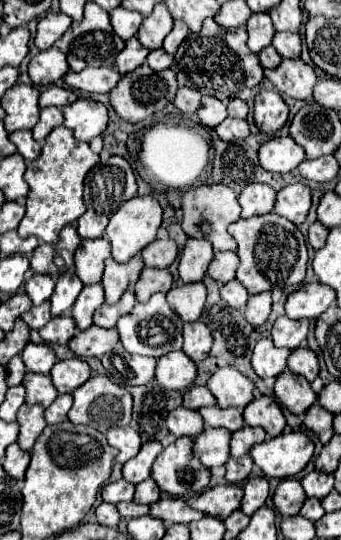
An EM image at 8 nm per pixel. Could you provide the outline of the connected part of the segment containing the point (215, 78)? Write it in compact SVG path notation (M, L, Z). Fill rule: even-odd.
M213 18L203 22L201 32L189 34L183 44L175 52L175 64L179 86L195 88L201 94L215 96L221 102L229 102L235 98L243 88L255 88L263 78L263 68L259 64L257 54L247 48L247 30L239 26L235 30L225 30L215 24Z

